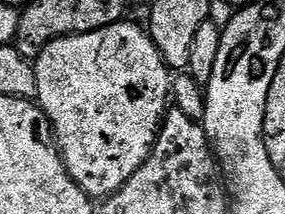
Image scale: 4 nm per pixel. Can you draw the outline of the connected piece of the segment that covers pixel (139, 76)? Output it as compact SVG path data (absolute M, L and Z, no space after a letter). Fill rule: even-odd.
M119 22L100 30L62 36L42 47L33 61L38 87L36 101L42 113L50 119L54 139L66 163L66 172L91 198L105 198L119 192L128 178L144 166L158 138L162 119L171 107L170 76L172 70L164 62L149 31L138 24Z

